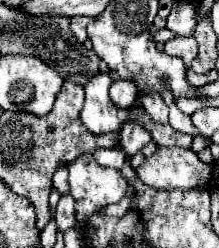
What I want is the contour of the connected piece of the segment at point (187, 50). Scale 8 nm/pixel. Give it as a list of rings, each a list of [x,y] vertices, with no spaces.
[[[175,37],[173,41],[165,43],[165,53],[181,57],[183,63],[189,67],[191,61],[197,57],[197,41],[193,37]]]

